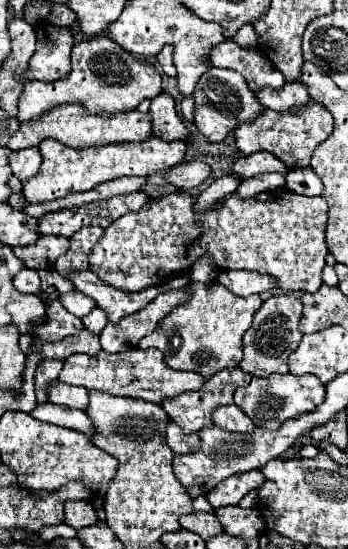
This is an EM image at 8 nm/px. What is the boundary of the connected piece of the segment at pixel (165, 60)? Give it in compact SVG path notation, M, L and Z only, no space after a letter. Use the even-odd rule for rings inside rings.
M163 46L163 50L157 54L157 62L161 64L163 72L167 76L175 76L175 66L173 66L173 46Z

